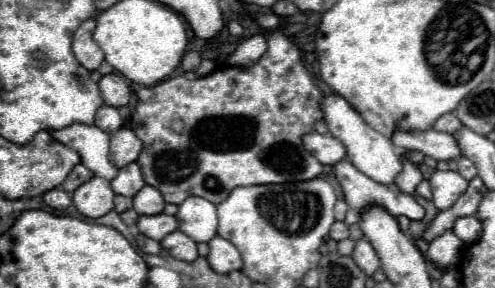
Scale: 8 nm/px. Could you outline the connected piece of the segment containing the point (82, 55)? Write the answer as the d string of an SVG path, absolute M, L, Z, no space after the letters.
M86 19L74 33L74 41L72 41L72 53L76 57L76 61L86 67L88 71L94 71L100 67L100 63L104 61L104 53L102 49L94 43L92 33L94 33L96 21L94 19Z

